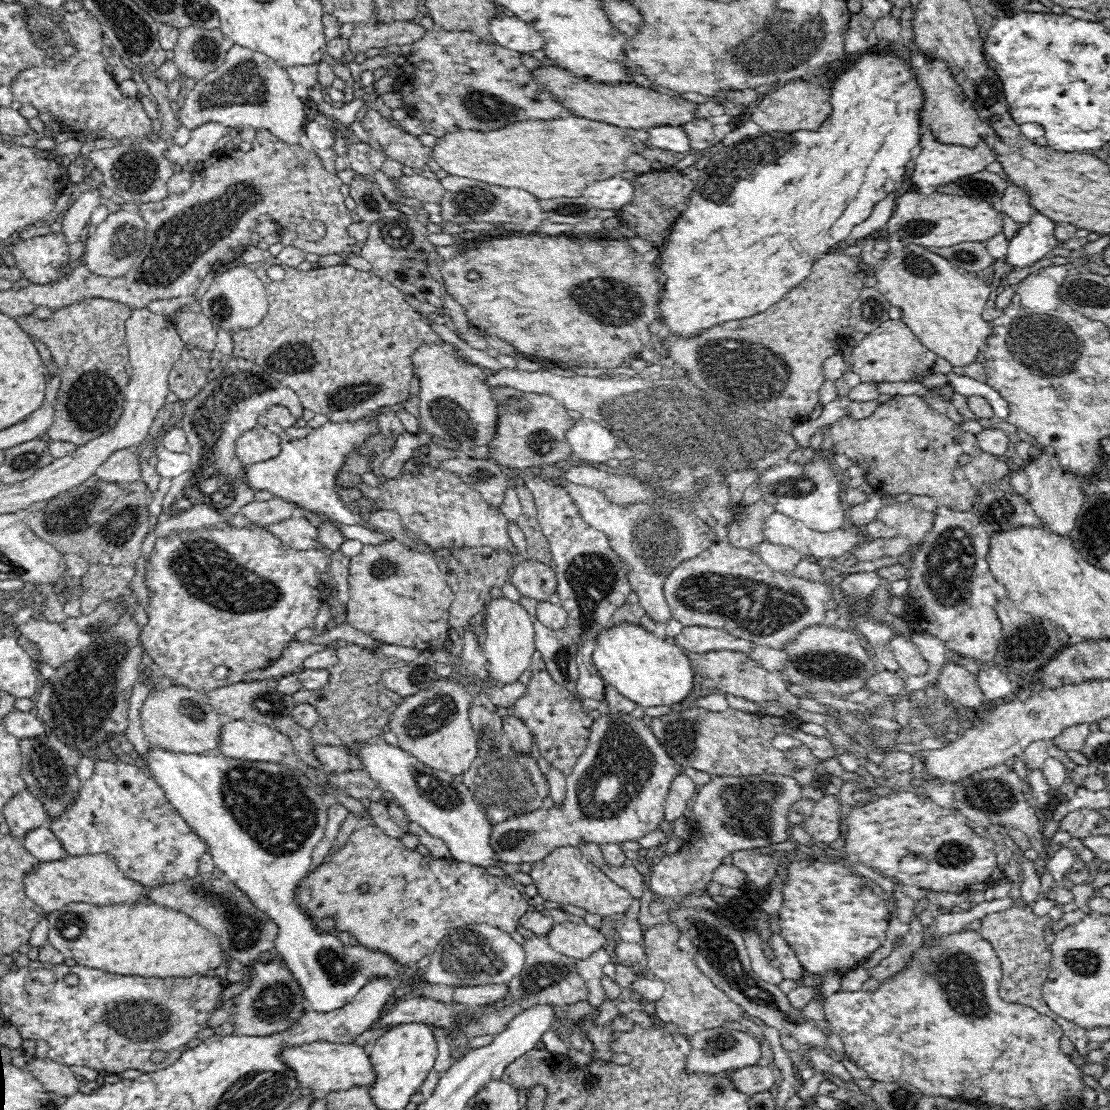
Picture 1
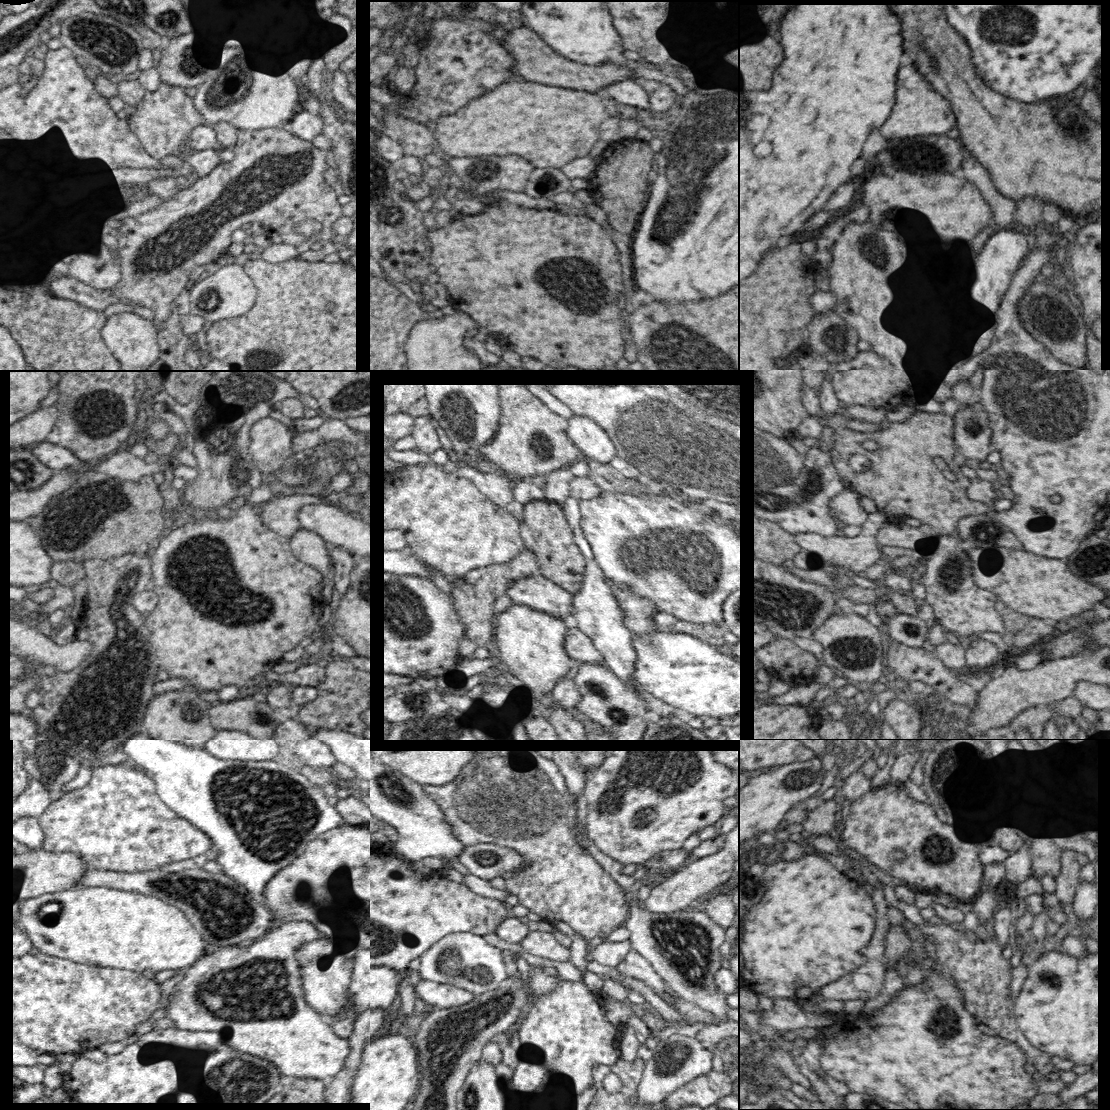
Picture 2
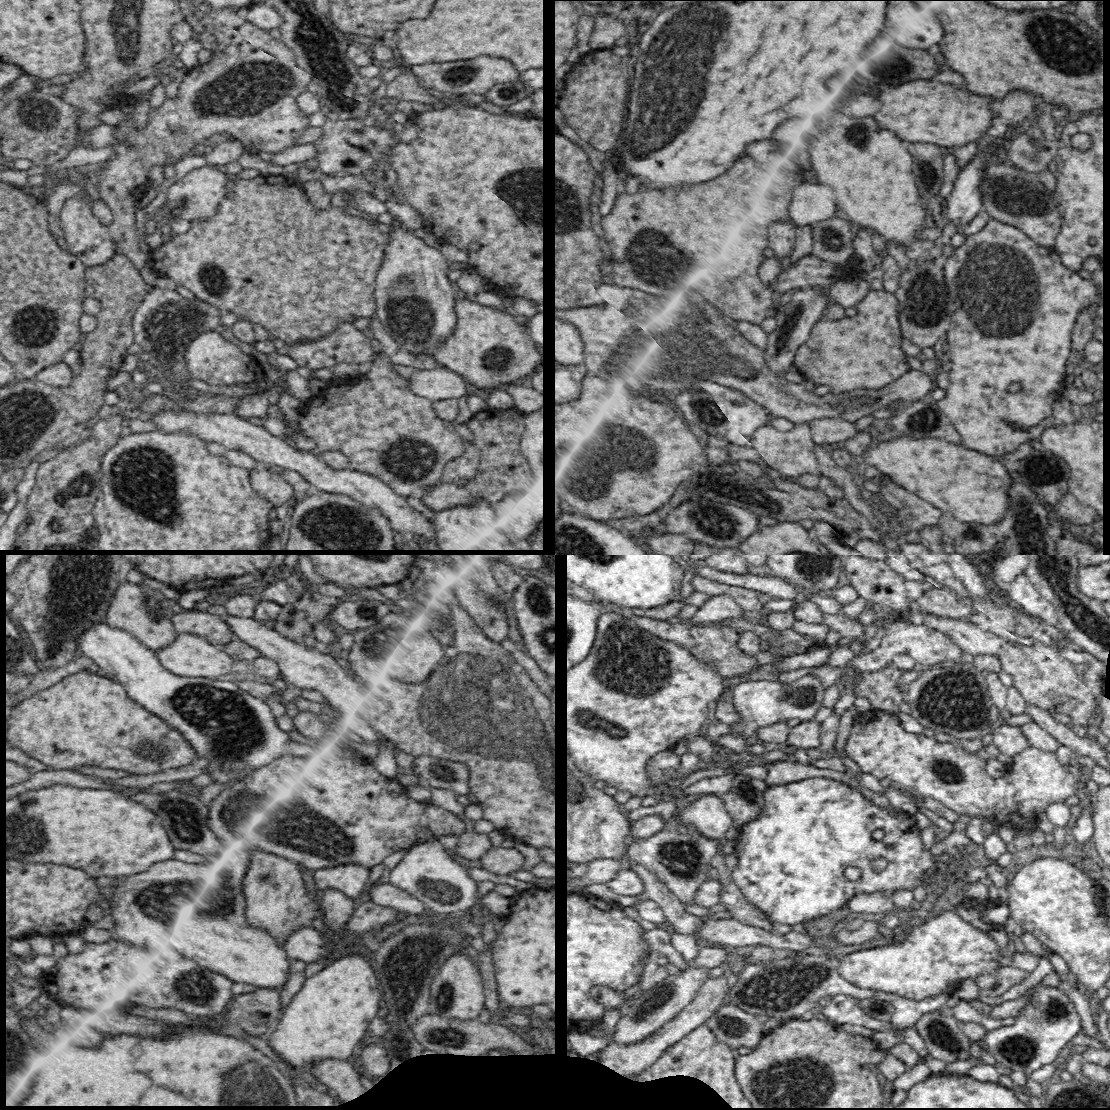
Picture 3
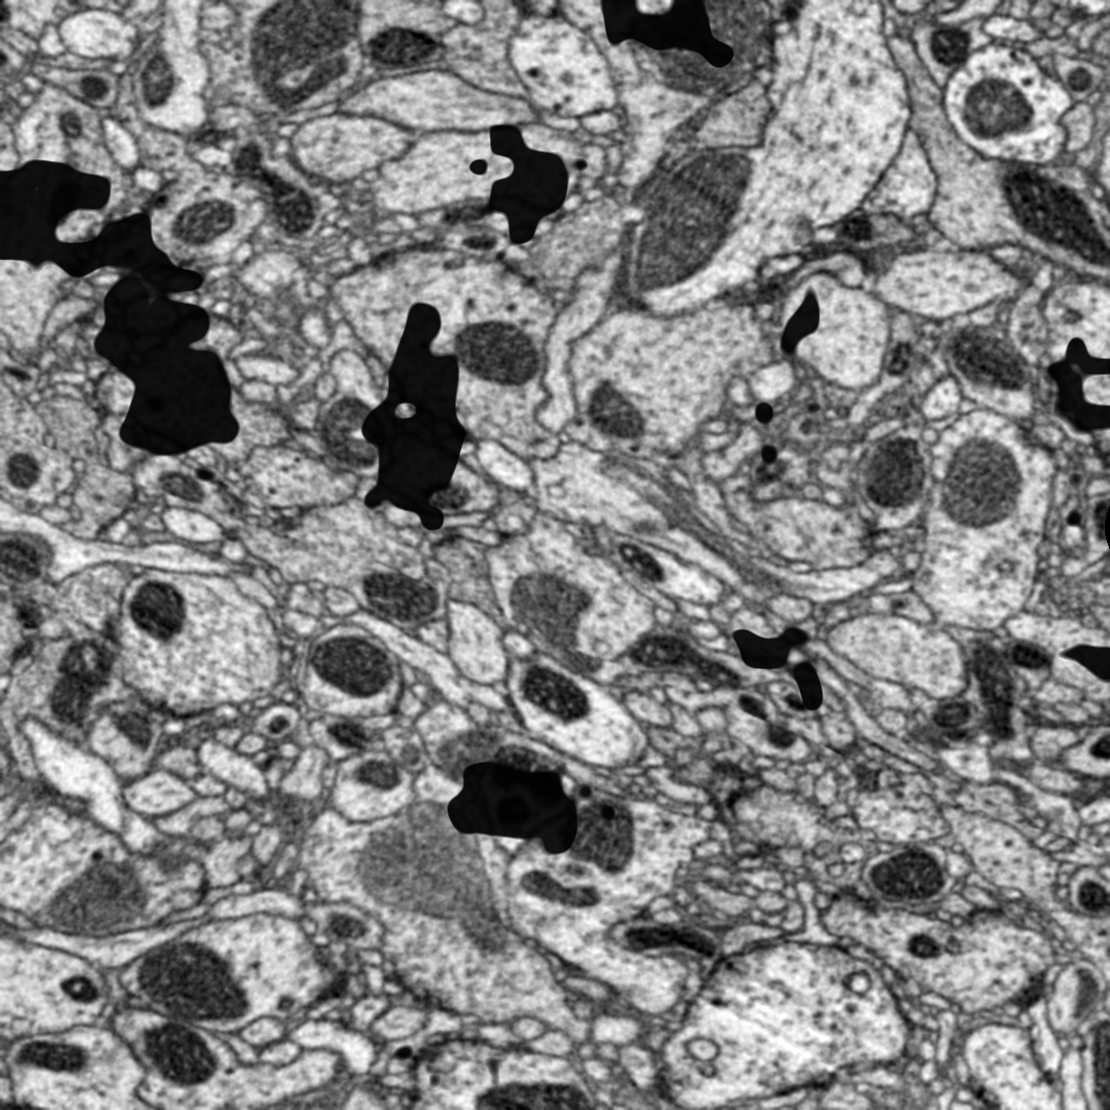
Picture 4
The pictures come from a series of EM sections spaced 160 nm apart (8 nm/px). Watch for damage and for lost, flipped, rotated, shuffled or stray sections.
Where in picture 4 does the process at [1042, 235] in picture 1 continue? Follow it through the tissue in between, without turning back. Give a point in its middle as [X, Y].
[944, 400]

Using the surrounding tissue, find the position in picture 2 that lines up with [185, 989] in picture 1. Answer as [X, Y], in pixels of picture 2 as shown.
[159, 978]

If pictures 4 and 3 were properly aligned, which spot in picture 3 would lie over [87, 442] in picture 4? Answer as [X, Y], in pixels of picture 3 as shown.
[127, 312]

